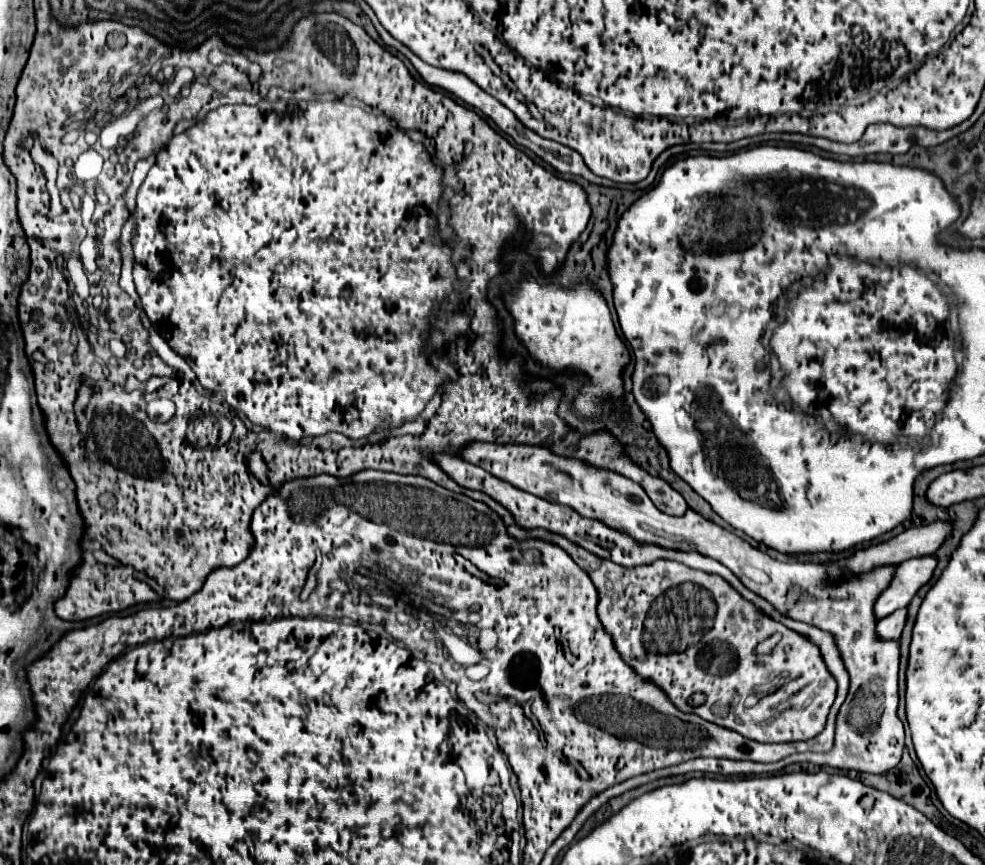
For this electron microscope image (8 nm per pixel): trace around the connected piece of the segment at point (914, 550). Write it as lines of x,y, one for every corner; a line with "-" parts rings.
936,519
928,525
920,525
920,527
910,527
906,529
904,533
896,535
894,539
890,541
884,541
884,543
878,543
878,545
872,545
868,549
862,549
862,551
856,551
850,559
846,561
838,561
830,567
830,577
832,579
840,579
840,569
842,567
848,567
850,571
854,573
864,573
864,571
870,571
870,567
878,567
878,565
892,565
892,563
902,563
906,559
912,559
912,557
920,557
920,555
932,555
940,549
940,545
948,539
948,535
952,533
952,523
950,519

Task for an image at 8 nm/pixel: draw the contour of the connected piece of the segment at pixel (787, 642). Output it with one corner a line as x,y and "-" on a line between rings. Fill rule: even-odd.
552,533
548,539
554,541
556,545
560,545
560,547
564,547
564,551
568,551
568,555
572,555
572,559
596,583
596,589
600,593
598,617
600,617
602,625
608,631
612,631
612,637
616,639
616,649
624,655
626,663
630,663
636,669
636,673
644,675
646,679
652,679
658,687
662,687
664,693
672,699
672,703
676,703
676,707
680,707
686,713
698,713
702,719
708,719
708,721
718,723
722,727
734,729
740,735
744,735
748,739
756,739
760,743
806,741
806,739
814,739
824,729
828,711
830,711
830,707
834,703
834,697
836,697
836,679
828,671
818,645
812,643
806,635
796,633
796,631
784,627
782,623
774,621
766,613
762,613
754,603
746,601
726,579
722,579
720,575
710,575
710,573
706,573
706,579
702,579
702,573
704,571
694,571
694,569
690,569
690,567
686,567
686,565
682,565
678,561
668,561
668,559
656,559
650,565
642,565
642,567
634,567
634,569
624,569
622,565
610,565
606,559
596,557
594,553
590,553
584,547
568,541
562,535
-
686,581
692,581
692,583
696,583
696,585
700,585
700,587
704,587
704,589
708,589
712,593
712,597
714,597
714,601
718,605
714,627
696,645
688,647
682,653
662,655
662,653
650,653
650,651
646,651
646,647
642,643
642,625
644,625
646,613
650,609
650,603
658,595
662,595
666,589
670,589
672,585
680,585
680,583
686,583
-
774,631
780,631
782,633
782,645
776,645
772,649
772,653
768,653
768,655
756,657
754,647
760,641
764,641
766,637
770,637
-
770,671
774,673
774,677
784,677
786,679
784,691
770,693
770,697
766,697
766,701
760,701
756,707
744,707
744,699
752,693
752,687
754,685
762,685
762,683
772,681
772,677
768,677
-
694,693
704,693
706,695
706,701
700,707
694,707
694,705
688,703
688,699

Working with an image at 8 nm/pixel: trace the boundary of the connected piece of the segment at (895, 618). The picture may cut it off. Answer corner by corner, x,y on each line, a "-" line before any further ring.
898,609
890,615
886,615
880,623
878,623
878,631
880,635
884,635
884,639
898,639
902,629
904,629
904,623
906,623
906,613
908,609

